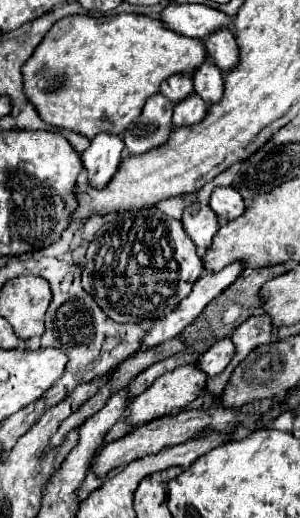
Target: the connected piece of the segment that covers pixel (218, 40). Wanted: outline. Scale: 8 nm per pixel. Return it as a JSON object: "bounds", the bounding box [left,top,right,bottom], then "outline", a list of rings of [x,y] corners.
{"bounds":[204,29,238,71],"outline":[[[218,29],[214,33],[210,33],[204,41],[206,53],[208,57],[220,67],[220,71],[228,71],[232,69],[232,65],[238,63],[238,45],[234,41],[234,33],[228,29]]]}

